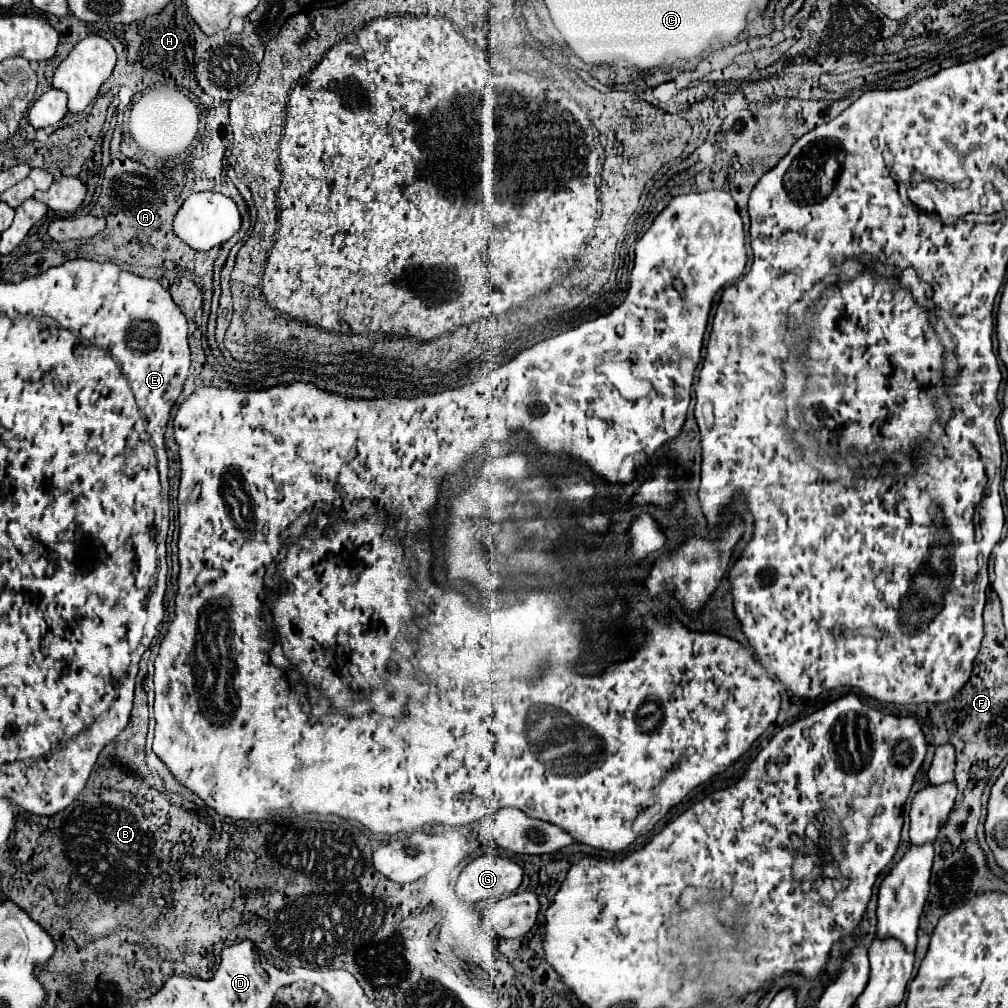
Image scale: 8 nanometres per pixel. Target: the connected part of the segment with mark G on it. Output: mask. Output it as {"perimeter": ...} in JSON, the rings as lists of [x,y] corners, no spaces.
{"perimeter":[[[483,854],[469,862],[457,880],[457,896],[465,902],[499,900],[513,894],[523,878],[523,868],[509,858]]]}

